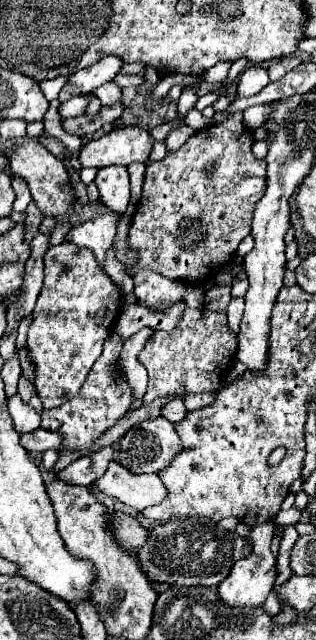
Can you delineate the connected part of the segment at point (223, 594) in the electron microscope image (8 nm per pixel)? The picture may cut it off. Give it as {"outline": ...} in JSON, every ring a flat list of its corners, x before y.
{"outline":[[268,522,268,525,258,525,256,529,252,529,250,533,250,541,254,545,252,555,248,555,246,559,240,559,232,565,230,575,218,585,218,595,222,599,224,605,228,607,256,607,263,605,272,585,275,583,276,561,271,552,271,542,274,537,274,523]]}

